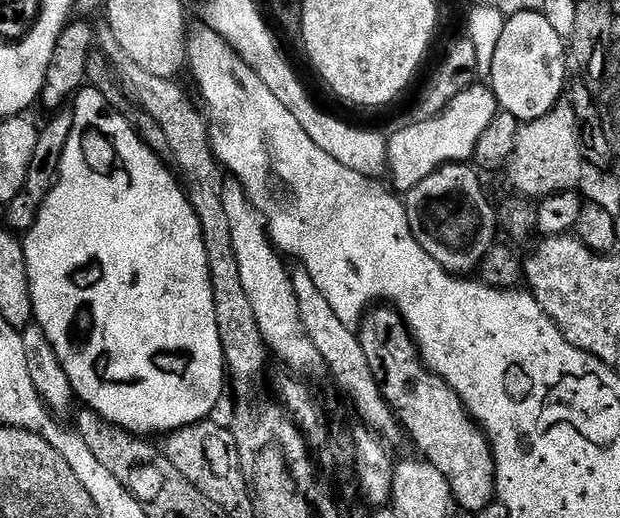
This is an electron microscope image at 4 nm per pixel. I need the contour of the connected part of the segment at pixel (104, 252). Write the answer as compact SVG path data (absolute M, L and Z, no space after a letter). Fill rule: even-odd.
M84 86L73 100L73 110L73 129L61 157L59 177L55 181L54 189L47 194L45 205L41 205L37 221L23 239L35 310L34 322L45 333L49 345L53 345L53 353L57 353L57 361L61 361L61 369L65 369L65 377L69 377L75 390L75 398L80 404L83 403L90 410L105 417L105 421L133 435L163 437L170 432L181 430L182 427L204 422L210 416L207 414L218 405L219 398L223 395L223 383L225 387L223 346L217 333L217 313L213 305L209 257L205 257L205 241L201 237L201 221L197 221L197 213L187 200L184 184L177 178L176 172L170 166L167 168L163 164L166 162L143 144L127 118L117 113L117 109L113 109L97 89Z

